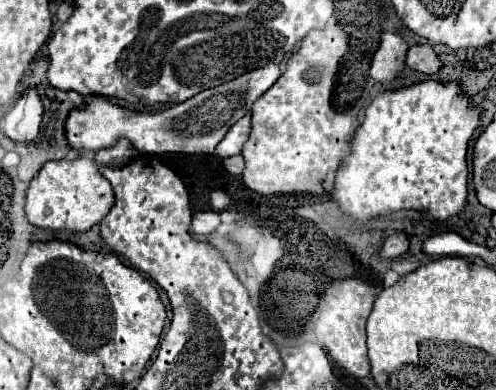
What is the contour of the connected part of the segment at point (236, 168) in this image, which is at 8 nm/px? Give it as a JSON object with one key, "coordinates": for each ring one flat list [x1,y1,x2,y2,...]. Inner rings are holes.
{"coordinates":[[240,154,226,158,222,164,224,164,224,170,226,170,226,172,230,172,232,176,240,176,240,174,242,174,242,170,244,170,244,158,242,158]]}

